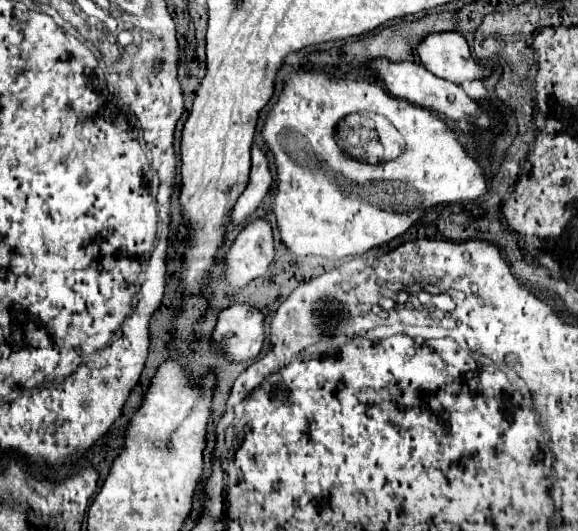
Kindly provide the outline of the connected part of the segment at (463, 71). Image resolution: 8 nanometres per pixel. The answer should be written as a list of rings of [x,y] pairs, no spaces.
[[[442,31],[424,37],[418,43],[418,55],[428,71],[454,83],[490,75],[490,69],[480,67],[472,59],[468,43],[458,31]]]

